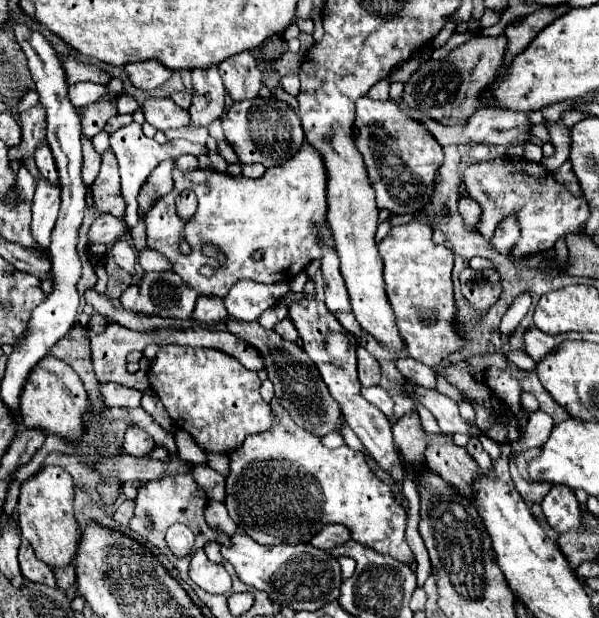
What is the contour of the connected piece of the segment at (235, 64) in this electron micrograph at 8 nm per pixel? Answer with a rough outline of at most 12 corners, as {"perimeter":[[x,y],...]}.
{"perimeter":[[249,51],[219,65],[233,101],[253,99],[261,71]]}

